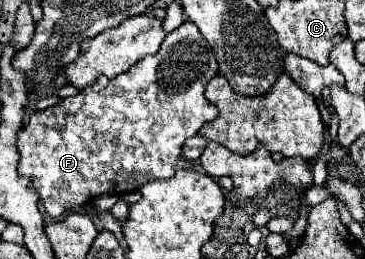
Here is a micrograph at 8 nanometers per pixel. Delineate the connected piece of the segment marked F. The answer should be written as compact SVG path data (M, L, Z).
M185 21L165 37L157 55L143 57L139 65L133 65L127 73L113 79L99 77L95 85L81 89L79 95L67 97L55 107L35 111L17 135L17 149L21 155L19 175L31 179L39 203L57 219L93 201L97 195L133 193L153 179L173 177L179 169L193 171L195 161L183 157L183 143L197 135L205 121L217 117L215 105L205 97L205 85L217 75L217 69L211 45L191 21Z

